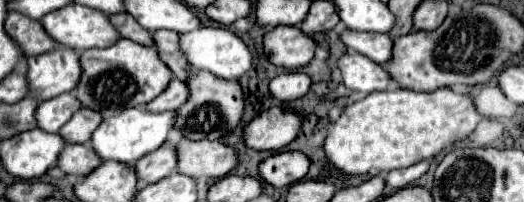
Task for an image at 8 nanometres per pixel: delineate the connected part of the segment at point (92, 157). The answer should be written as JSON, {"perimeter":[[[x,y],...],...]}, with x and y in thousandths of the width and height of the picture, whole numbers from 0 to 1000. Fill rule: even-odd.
{"perimeter":[[[128,713],[113,772],[109,822],[124,851],[124,861],[155,861],[166,871],[170,851],[177,851],[185,822],[193,812],[185,752],[177,752],[177,733],[170,733],[166,713]]]}

